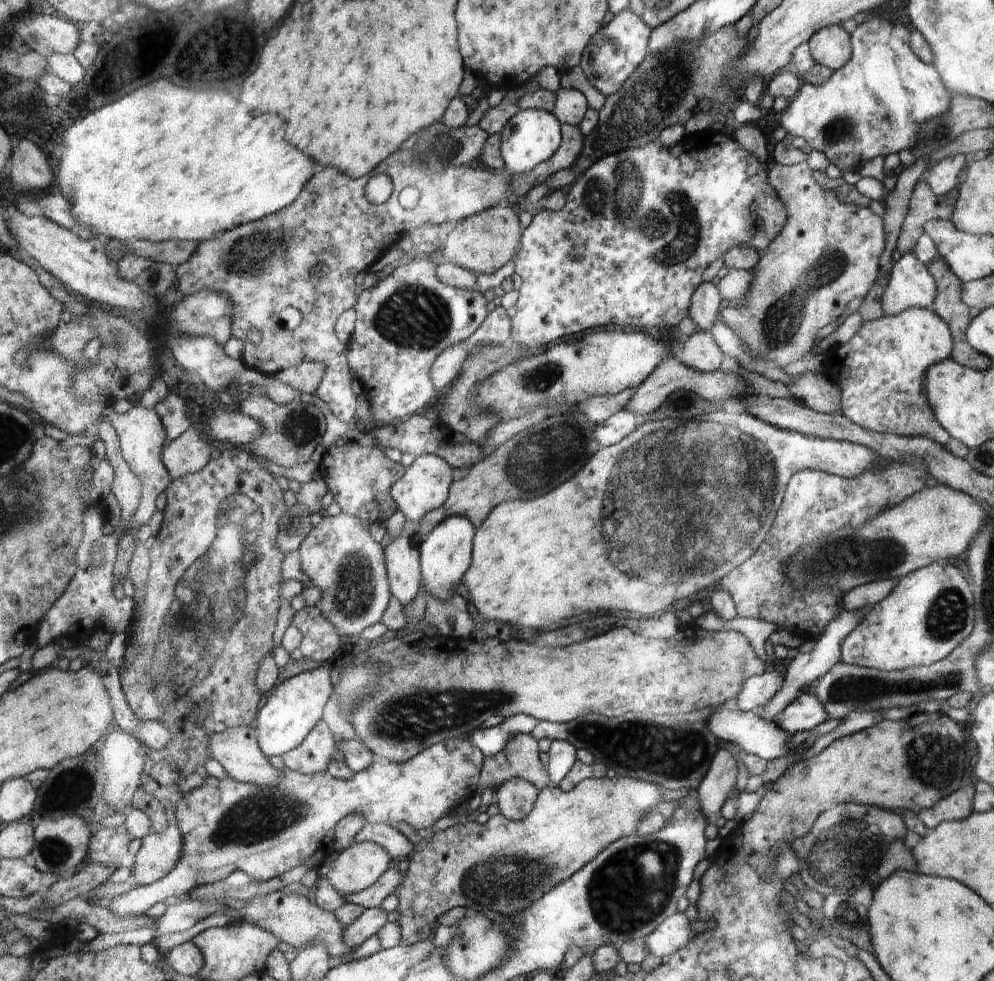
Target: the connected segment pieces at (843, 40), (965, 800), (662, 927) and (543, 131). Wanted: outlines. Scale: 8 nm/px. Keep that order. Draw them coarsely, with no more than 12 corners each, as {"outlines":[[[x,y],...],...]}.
{"outlines":[[[841,25],[807,42],[816,63],[833,71],[852,58],[852,35]],[[975,787],[956,789],[917,815],[928,830],[973,811]],[[679,911],[645,938],[649,954],[664,958],[697,935]],[[519,110],[501,130],[505,168],[528,174],[558,150],[561,123]]]}

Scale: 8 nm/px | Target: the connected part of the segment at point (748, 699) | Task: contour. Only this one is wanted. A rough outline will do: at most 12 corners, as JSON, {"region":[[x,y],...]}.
{"region":[[782,670],[754,675],[737,696],[743,711],[763,707],[783,685]]}

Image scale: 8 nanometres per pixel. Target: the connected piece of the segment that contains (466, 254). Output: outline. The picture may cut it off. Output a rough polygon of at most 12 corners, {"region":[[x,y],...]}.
{"region":[[508,205],[458,221],[443,262],[491,275],[523,236]]}

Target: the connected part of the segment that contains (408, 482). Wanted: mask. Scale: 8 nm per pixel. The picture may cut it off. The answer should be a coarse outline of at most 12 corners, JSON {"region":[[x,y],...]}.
{"region":[[420,455],[393,484],[408,520],[420,520],[449,498],[452,468]]}

